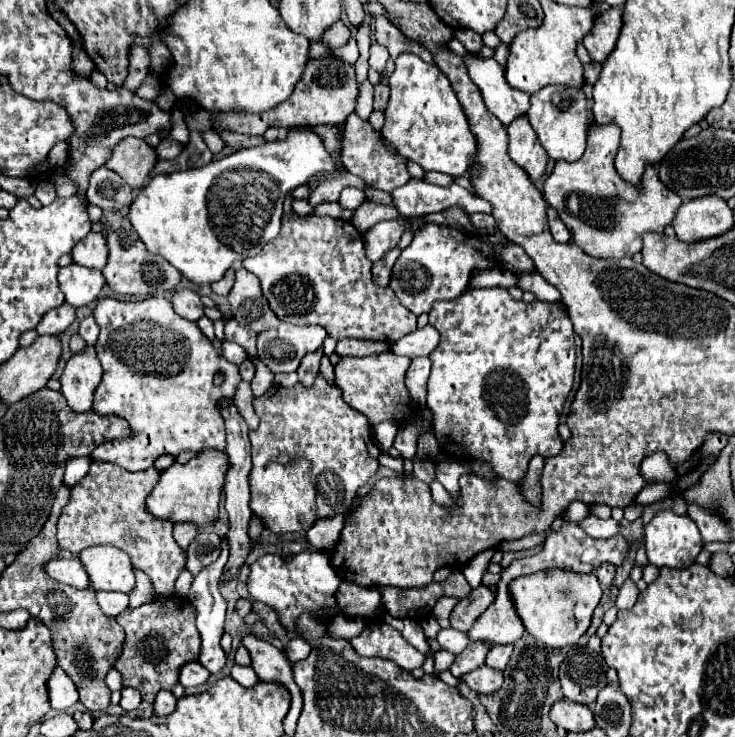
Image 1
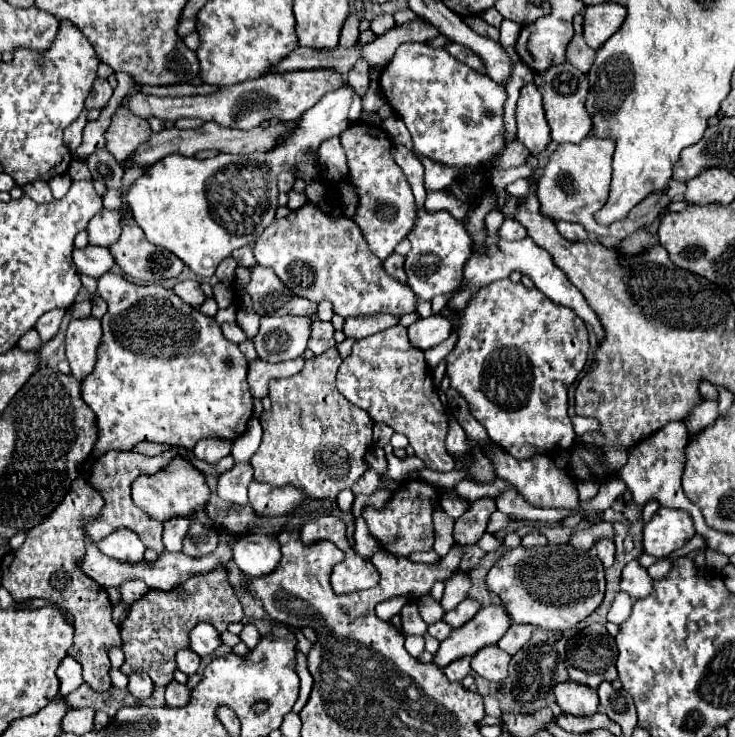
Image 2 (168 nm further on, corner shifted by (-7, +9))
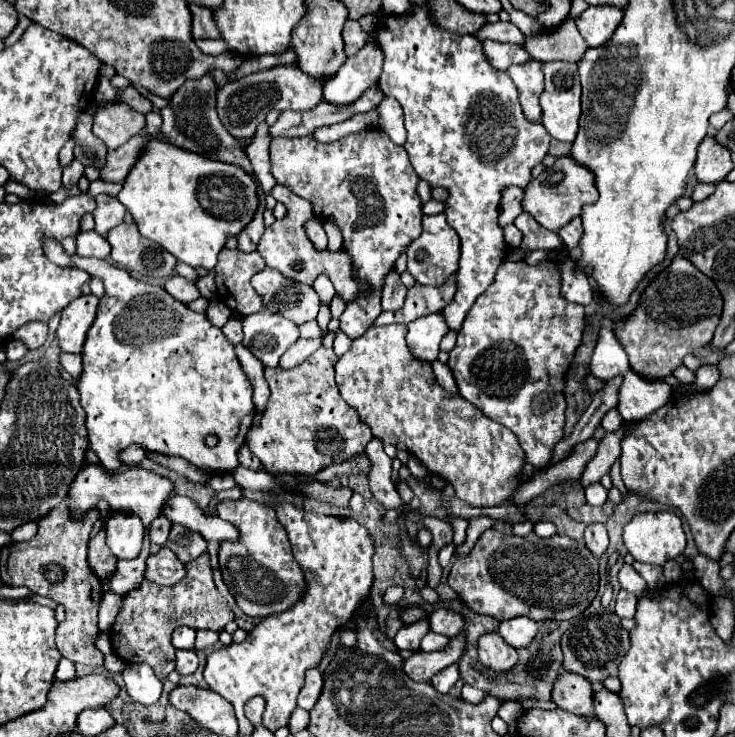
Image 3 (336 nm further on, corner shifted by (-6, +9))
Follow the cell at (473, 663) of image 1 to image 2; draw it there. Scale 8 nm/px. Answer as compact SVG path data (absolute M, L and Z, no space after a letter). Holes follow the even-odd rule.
M464 656L464 658L458 658L454 662L450 662L446 668L444 668L444 674L450 678L450 680L458 680L462 682L468 674L470 674L470 656Z

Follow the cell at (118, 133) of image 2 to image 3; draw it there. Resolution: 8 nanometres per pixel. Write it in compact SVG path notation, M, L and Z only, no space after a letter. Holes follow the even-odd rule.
M101 104L93 116L93 134L97 134L107 148L119 148L145 126L145 116L123 104Z

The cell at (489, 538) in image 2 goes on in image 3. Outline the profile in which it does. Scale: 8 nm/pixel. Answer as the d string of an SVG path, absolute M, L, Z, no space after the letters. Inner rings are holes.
M451 518L453 528L453 542L459 546L465 540L465 518Z

